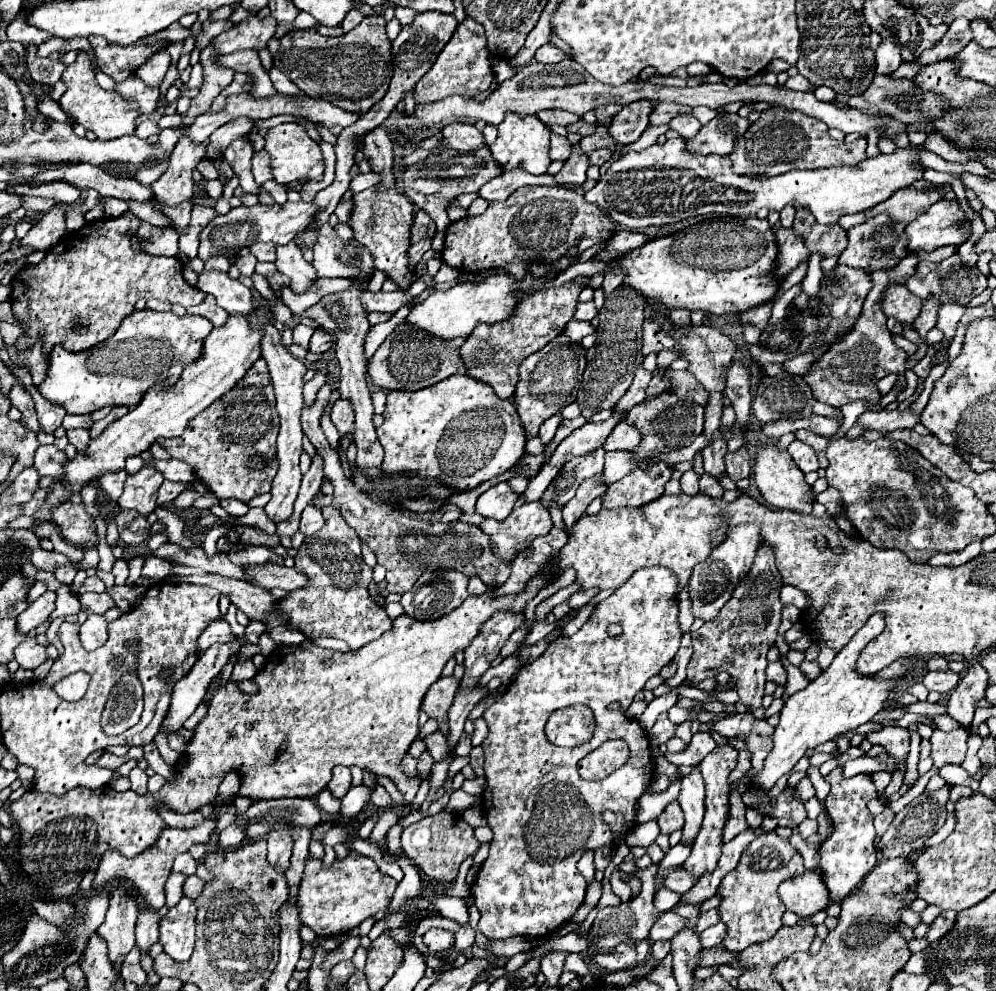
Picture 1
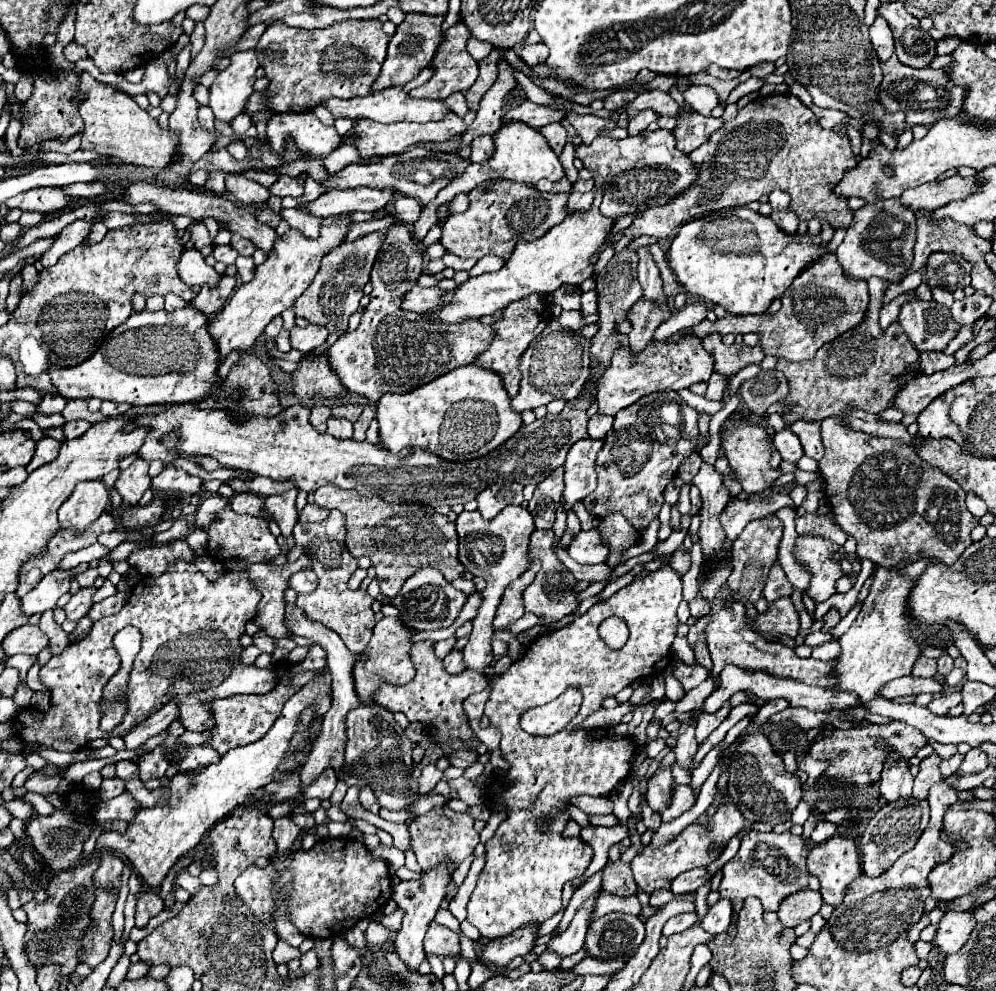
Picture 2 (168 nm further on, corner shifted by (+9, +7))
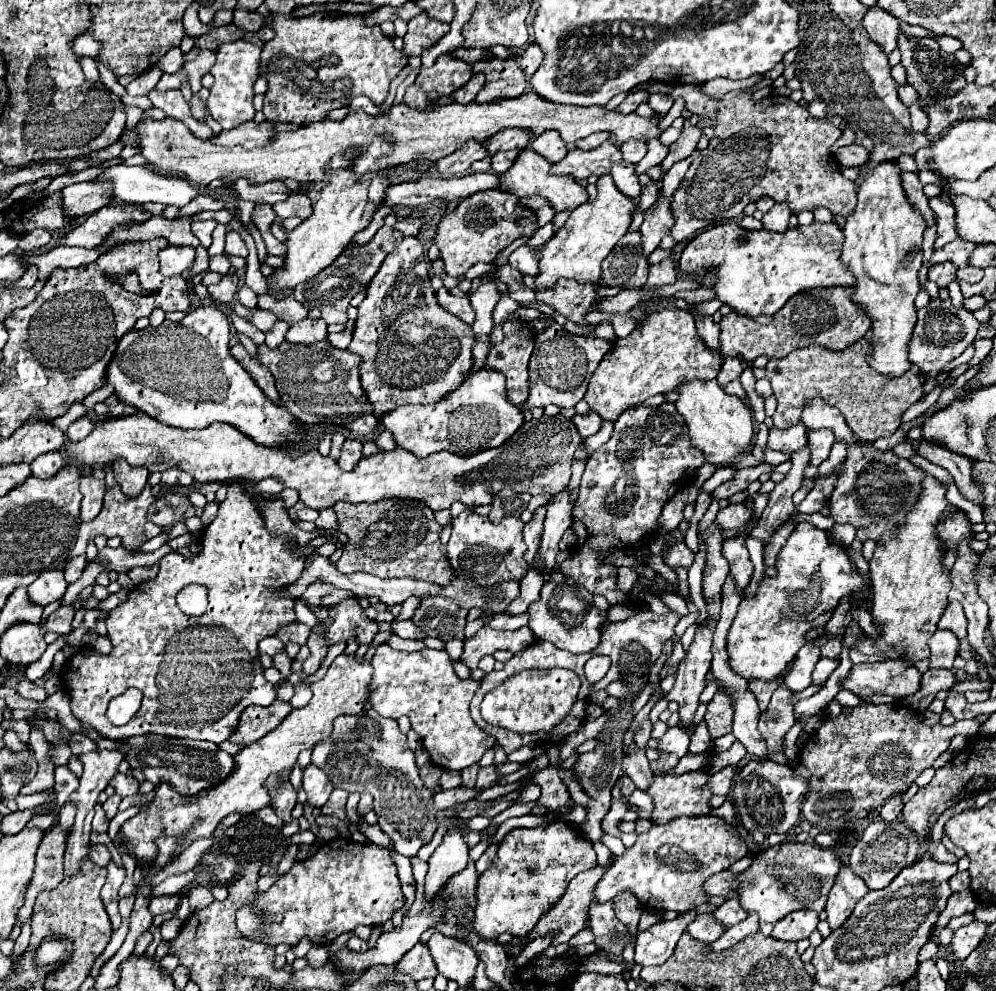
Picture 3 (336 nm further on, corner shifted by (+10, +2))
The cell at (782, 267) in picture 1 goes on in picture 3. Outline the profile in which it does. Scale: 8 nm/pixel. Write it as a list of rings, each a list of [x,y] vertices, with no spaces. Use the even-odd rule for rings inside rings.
[[[776,203],[762,219],[764,229],[772,229],[772,231],[786,231],[788,229],[788,221],[790,221],[790,209],[786,203]]]

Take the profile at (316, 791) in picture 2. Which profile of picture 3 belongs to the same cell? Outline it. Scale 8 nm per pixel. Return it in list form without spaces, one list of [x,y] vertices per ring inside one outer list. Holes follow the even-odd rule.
[[[310,763],[304,771],[304,791],[312,807],[322,807],[332,793],[332,783],[324,775],[324,771],[320,771],[316,765]]]

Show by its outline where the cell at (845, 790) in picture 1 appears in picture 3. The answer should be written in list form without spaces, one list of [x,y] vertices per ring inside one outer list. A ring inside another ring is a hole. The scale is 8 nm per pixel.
[[[840,865],[840,871],[836,875],[836,883],[832,885],[832,889],[828,893],[828,903],[826,903],[830,929],[840,927],[848,919],[848,915],[852,913],[854,905],[866,893],[868,893],[866,883],[848,865]]]

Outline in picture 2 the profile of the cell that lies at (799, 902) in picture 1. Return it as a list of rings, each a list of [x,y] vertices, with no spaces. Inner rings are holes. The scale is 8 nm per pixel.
[[[801,890],[797,894],[791,894],[791,898],[785,898],[779,906],[779,922],[785,928],[795,928],[801,922],[811,920],[823,906],[823,898],[819,892],[813,890]]]

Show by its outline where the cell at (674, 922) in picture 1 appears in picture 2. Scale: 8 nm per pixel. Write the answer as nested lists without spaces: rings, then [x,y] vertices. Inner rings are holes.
[[[687,912],[687,914],[679,914],[667,920],[665,928],[663,928],[663,936],[671,936],[675,932],[683,932],[687,928],[691,928],[697,922],[697,912]]]

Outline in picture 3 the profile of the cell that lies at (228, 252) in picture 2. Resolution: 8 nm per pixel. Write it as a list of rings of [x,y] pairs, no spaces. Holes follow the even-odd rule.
[[[222,253],[222,255],[214,255],[214,257],[210,257],[210,269],[212,271],[218,271],[218,273],[222,273],[222,275],[226,275],[228,273],[228,269],[230,269],[230,261],[228,261],[228,257]]]

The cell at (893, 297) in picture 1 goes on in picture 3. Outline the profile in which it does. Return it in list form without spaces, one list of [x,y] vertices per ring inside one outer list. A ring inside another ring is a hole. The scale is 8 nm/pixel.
[[[934,299],[928,303],[928,307],[918,309],[918,321],[912,331],[912,343],[908,343],[910,361],[916,363],[926,375],[934,377],[940,373],[948,361],[958,357],[976,337],[980,323],[974,319],[970,311],[956,309],[950,301]]]

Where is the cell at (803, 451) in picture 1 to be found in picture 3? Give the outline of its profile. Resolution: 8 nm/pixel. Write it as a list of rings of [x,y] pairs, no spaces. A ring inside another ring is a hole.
[[[798,423],[790,429],[778,429],[772,427],[768,433],[768,449],[772,451],[780,451],[784,455],[792,455],[794,451],[798,451],[800,447],[806,445],[806,427],[804,423]]]

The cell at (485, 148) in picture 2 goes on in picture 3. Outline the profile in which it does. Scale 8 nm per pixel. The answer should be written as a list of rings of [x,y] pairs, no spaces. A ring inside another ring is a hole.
[[[518,149],[514,151],[498,151],[496,155],[492,155],[492,171],[494,173],[504,173],[508,171],[508,167],[514,163],[514,159],[518,157]]]

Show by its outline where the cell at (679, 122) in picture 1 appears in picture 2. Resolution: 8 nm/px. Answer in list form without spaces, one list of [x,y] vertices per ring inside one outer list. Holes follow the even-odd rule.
[[[661,90],[643,92],[643,94],[639,94],[639,96],[635,98],[633,104],[627,104],[627,106],[625,106],[629,118],[633,116],[633,112],[643,110],[643,108],[651,108],[651,110],[655,110],[659,116],[677,116],[677,112],[679,112],[677,102],[675,102],[667,92],[661,92]]]

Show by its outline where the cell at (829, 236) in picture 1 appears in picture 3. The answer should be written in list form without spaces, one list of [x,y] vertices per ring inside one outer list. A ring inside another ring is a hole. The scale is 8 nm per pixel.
[[[676,85],[676,87],[674,87],[672,97],[674,97],[674,99],[676,99],[676,97],[684,97],[686,109],[688,109],[688,111],[698,113],[698,115],[708,117],[708,119],[714,119],[714,137],[710,139],[708,147],[702,151],[700,159],[694,159],[694,161],[692,161],[692,165],[690,165],[686,177],[680,181],[678,189],[676,189],[674,195],[672,195],[672,215],[676,215],[676,223],[674,223],[672,231],[670,231],[670,237],[672,237],[674,241],[678,241],[678,243],[680,243],[680,241],[688,241],[694,233],[698,233],[698,231],[702,231],[702,229],[706,229],[706,227],[712,227],[712,225],[716,225],[718,221],[732,219],[732,217],[742,215],[744,207],[746,207],[748,203],[756,203],[762,195],[772,197],[776,203],[788,203],[788,207],[790,207],[792,213],[814,211],[814,209],[818,209],[818,207],[826,207],[826,209],[830,209],[834,215],[842,215],[842,217],[852,215],[852,211],[854,211],[854,207],[856,207],[856,185],[854,185],[854,181],[842,177],[842,169],[840,169],[838,161],[836,161],[834,155],[832,155],[832,145],[842,137],[842,131],[840,131],[838,127],[830,125],[830,123],[824,123],[824,121],[812,117],[812,115],[808,113],[808,109],[804,109],[800,103],[794,103],[790,97],[774,97],[774,95],[770,95],[770,97],[764,97],[762,101],[752,101],[750,95],[752,95],[752,89],[750,89],[750,91],[732,91],[732,93],[724,95],[720,101],[714,101],[714,99],[710,99],[708,95],[704,95],[698,85]]]

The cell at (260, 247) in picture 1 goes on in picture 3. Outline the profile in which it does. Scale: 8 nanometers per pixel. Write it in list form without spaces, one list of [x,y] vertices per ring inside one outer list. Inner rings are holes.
[[[228,231],[228,235],[226,235],[226,253],[228,255],[238,255],[238,257],[248,257],[246,243],[242,241],[238,231]]]

